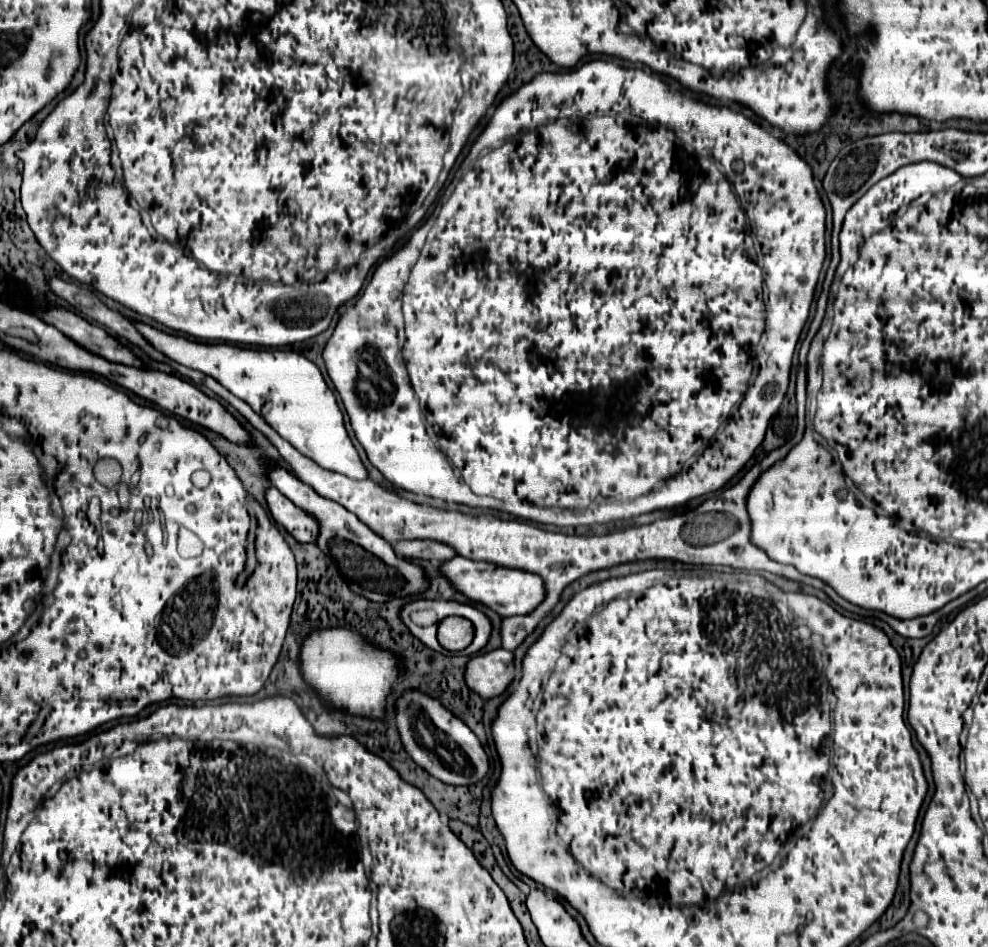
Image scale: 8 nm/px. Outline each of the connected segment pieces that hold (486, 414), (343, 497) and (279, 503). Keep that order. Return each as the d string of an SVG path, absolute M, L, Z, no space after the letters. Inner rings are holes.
M594 59L570 73L540 73L518 91L506 95L494 107L484 131L474 139L458 175L460 179L444 205L440 205L402 291L378 291L374 283L368 283L358 299L344 305L334 333L322 351L328 377L340 393L354 435L364 447L368 461L384 479L416 495L468 507L496 509L540 525L576 528L626 521L656 509L672 509L690 499L714 493L736 477L762 445L770 419L784 401L794 349L800 339L800 325L808 321L816 283L826 259L826 209L814 185L810 165L762 125L726 105L708 105L688 97L666 85L658 75L648 75L648 71L640 67ZM750 227L762 245L762 269L756 265ZM762 272L767 286L765 298L762 297ZM398 299L402 299L406 341L402 347L390 347L390 339L394 339L394 319L390 319L390 315L398 311ZM760 337L762 351L756 355ZM728 417L728 425L718 431Z
M204 375L202 383L212 393L216 393L220 399L230 403L254 429L258 429L262 433L278 449L280 457L292 467L294 475L300 481L310 485L318 495L322 495L326 499L332 499L332 501L340 503L342 507L350 509L362 523L366 523L376 535L380 535L388 543L396 543L400 539L430 539L430 541L438 541L438 543L444 543L444 545L452 547L456 551L456 555L472 559L472 561L486 561L486 563L494 563L494 565L500 565L500 567L514 567L514 569L522 569L522 571L530 571L530 573L540 575L546 583L546 601L542 601L528 615L514 615L514 617L504 617L502 619L502 625L500 625L502 647L508 649L508 651L516 649L526 639L526 635L530 635L534 631L534 627L540 623L540 619L552 611L552 607L556 605L556 601L558 601L558 597L560 597L560 593L566 585L570 585L578 577L586 575L588 571L596 571L596 569L602 569L602 567L612 567L612 565L634 561L634 559L676 559L676 561L694 563L694 565L730 565L734 569L746 569L746 571L770 571L770 573L776 573L776 575L812 585L816 589L822 589L842 609L846 609L850 613L856 613L856 615L862 615L860 607L842 599L822 579L802 575L796 567L774 563L774 559L770 559L766 555L766 551L762 551L760 547L754 547L754 543L750 543L750 515L746 511L746 495L750 493L750 487L760 477L760 467L748 469L738 483L722 489L718 495L706 499L700 507L696 507L696 509L692 509L684 515L654 521L650 525L630 527L622 533L612 533L612 535L570 537L570 535L562 535L562 533L548 533L548 531L542 531L538 527L532 527L532 525L526 525L526 523L520 523L520 521L502 521L502 519L496 519L492 515L464 515L460 511L442 511L442 509L434 509L434 507L428 507L428 505L418 505L418 503L412 503L408 499L398 497L392 491L382 489L380 485L376 485L370 479L354 481L354 479L350 479L342 473L322 469L312 459L300 455L258 413L254 413L252 407L246 407L246 403L242 403L242 399L230 395L230 391L226 391L216 379L210 379L208 375Z
M266 489L266 505L270 515L278 525L282 525L296 541L310 543L318 537L318 523L314 517L296 507L290 499L286 499L278 489Z

